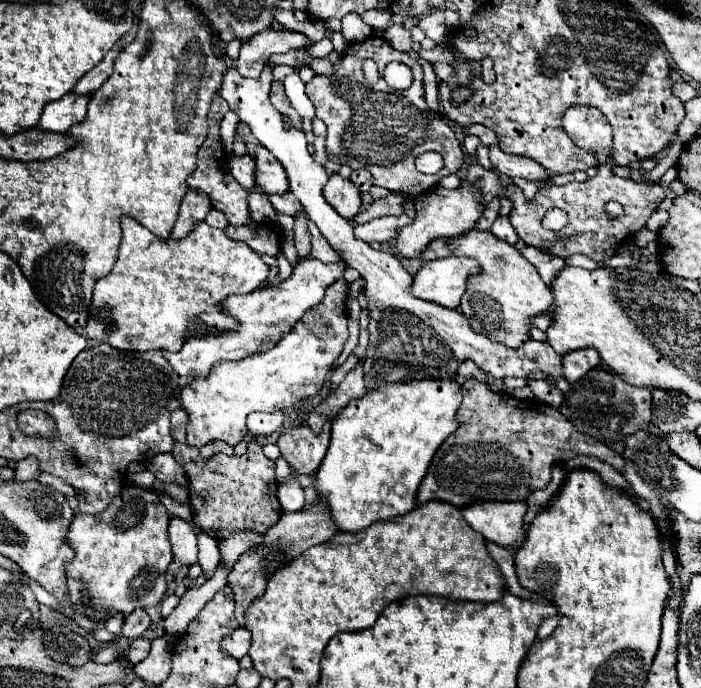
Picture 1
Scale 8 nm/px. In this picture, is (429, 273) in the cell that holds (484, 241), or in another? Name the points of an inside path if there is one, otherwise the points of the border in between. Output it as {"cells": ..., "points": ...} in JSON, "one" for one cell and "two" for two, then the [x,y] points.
{"cells":"two","points":[[452,255],[475,258],[481,266],[480,273],[473,275],[468,280],[467,290],[461,299],[460,306]]}

